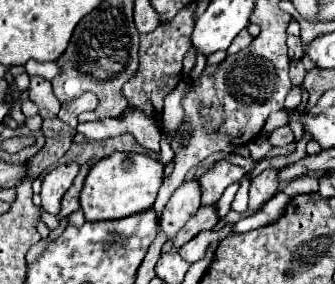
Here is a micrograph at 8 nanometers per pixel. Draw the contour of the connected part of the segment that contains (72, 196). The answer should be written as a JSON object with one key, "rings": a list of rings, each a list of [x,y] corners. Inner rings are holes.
{"rings":[[[83,164],[81,170],[79,170],[79,174],[77,174],[77,178],[75,178],[75,182],[73,182],[73,186],[63,196],[61,210],[59,210],[59,216],[57,218],[65,218],[71,212],[79,210],[79,192],[81,192],[81,186],[83,186],[83,180],[85,180],[87,172],[89,172],[89,164]]]}

